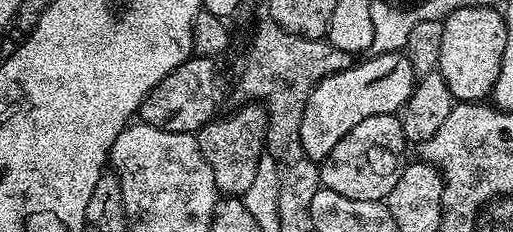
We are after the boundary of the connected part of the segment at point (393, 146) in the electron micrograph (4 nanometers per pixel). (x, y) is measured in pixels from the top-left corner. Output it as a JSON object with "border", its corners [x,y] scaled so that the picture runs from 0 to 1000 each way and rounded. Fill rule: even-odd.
{"border":[[[776,491],[737,496],[735,504],[712,504],[704,539],[688,539],[649,647],[641,677],[634,677],[622,707],[622,784],[628,802],[649,815],[649,832],[665,832],[665,849],[688,849],[688,866],[747,866],[758,832],[766,832],[766,797],[774,797],[774,763],[782,763],[795,681],[797,621],[786,586],[786,517]]]}

